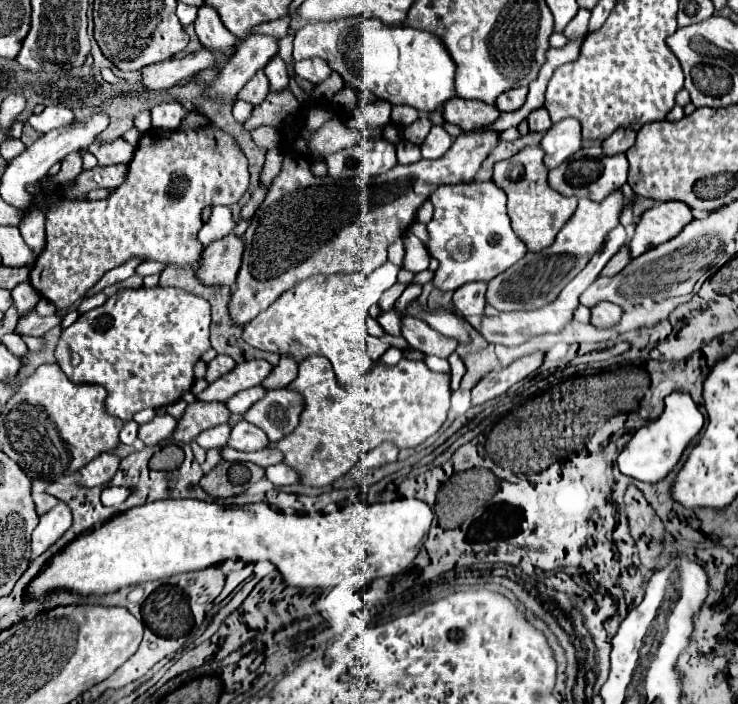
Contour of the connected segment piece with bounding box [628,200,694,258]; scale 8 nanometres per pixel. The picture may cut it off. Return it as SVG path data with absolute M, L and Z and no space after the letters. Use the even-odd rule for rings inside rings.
M658 202L654 208L642 214L642 220L636 226L634 238L630 240L632 256L640 256L652 246L672 240L688 222L692 222L692 208L684 202Z

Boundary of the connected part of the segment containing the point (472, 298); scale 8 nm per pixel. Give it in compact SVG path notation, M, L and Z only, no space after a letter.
M468 282L454 292L452 302L464 318L480 316L484 314L484 306L486 306L484 296L486 296L486 282Z

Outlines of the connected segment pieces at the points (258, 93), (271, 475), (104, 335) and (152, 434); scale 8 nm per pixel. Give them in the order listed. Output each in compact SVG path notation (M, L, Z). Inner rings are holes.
M258 70L254 74L254 78L240 90L238 98L246 100L246 102L252 102L252 104L260 104L268 94L268 78L264 74L264 70Z
M274 464L274 466L268 466L268 468L266 468L266 478L268 478L270 482L274 482L276 486L296 484L296 482L298 482L296 476L298 476L298 474L296 474L292 468L288 468L286 464Z
M122 288L106 300L106 304L82 314L68 326L56 346L56 360L68 380L74 384L100 384L108 390L106 410L112 416L132 420L132 416L146 408L160 408L174 404L182 394L190 392L194 384L194 364L210 350L210 304L186 290L178 288Z
M164 414L164 416L156 416L148 424L142 424L138 430L138 438L146 446L158 446L162 440L170 438L174 430L176 430L176 418L172 418L170 414Z

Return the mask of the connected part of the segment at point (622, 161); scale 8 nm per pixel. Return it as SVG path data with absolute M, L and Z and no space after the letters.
M584 146L580 152L576 152L572 158L562 162L558 168L554 168L548 174L548 184L564 194L564 196L576 196L576 198L590 198L590 200L604 200L612 190L620 188L626 184L628 176L628 160L626 154L616 154L616 156L600 156L598 148Z

